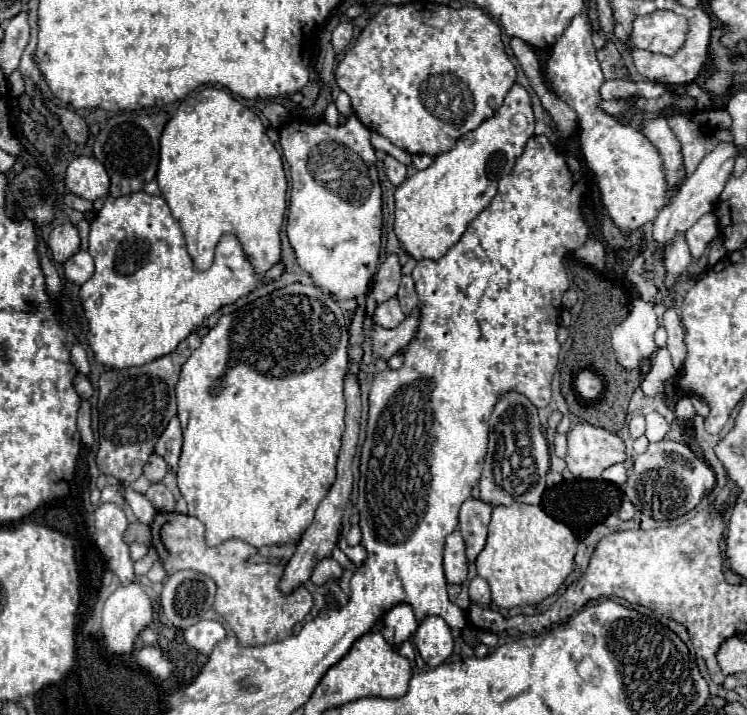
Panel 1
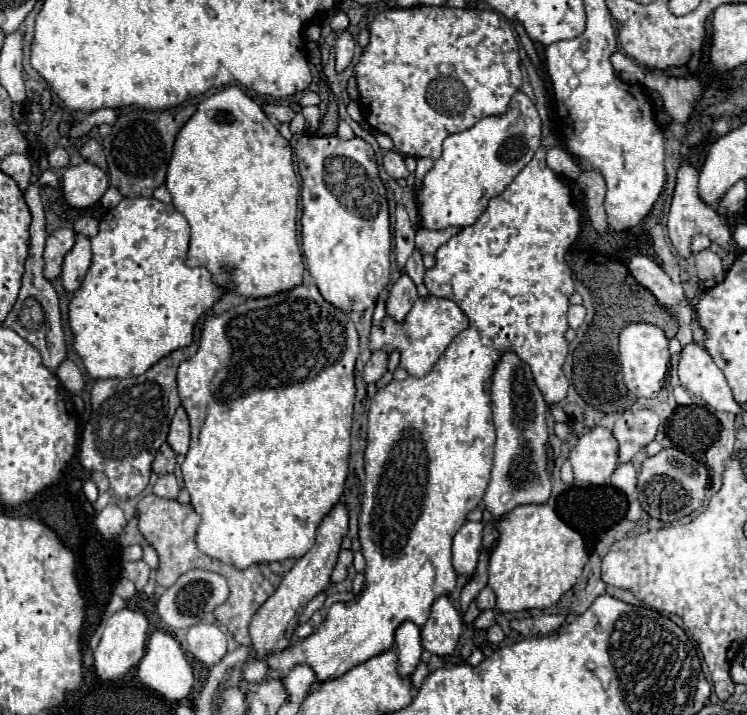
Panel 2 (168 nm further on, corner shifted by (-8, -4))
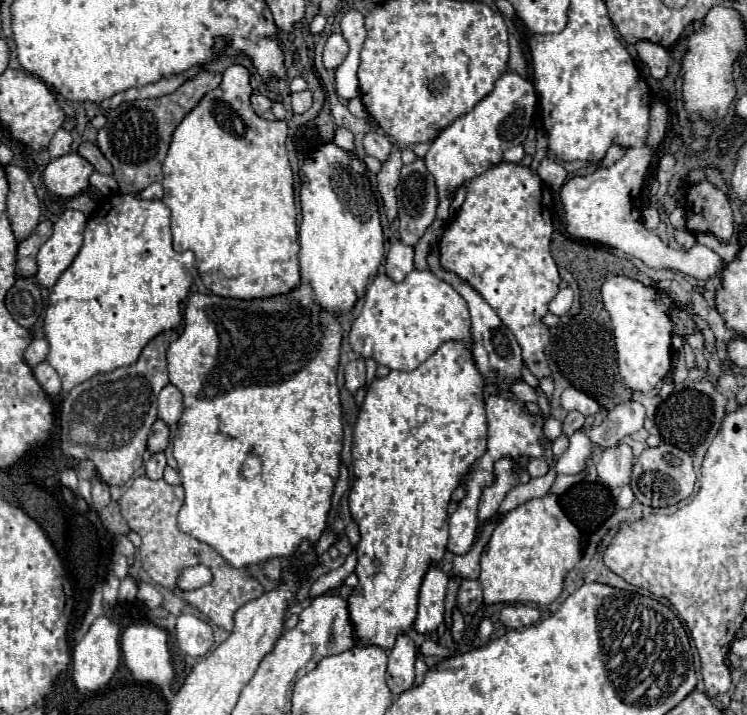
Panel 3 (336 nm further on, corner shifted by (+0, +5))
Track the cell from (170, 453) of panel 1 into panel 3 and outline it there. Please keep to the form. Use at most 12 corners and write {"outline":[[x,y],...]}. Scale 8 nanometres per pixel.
{"outline":[[175,385],[161,389],[159,417],[177,423],[183,411],[183,395]]}

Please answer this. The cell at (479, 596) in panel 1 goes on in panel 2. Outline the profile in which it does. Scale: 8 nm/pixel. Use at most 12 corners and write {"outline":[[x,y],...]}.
{"outline":[[485,586],[477,596],[479,610],[495,608],[495,592]]}

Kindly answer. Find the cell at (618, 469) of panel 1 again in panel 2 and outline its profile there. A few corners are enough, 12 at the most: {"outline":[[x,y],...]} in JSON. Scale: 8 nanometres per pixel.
{"outline":[[631,462],[619,464],[611,484],[625,494],[637,486]]}

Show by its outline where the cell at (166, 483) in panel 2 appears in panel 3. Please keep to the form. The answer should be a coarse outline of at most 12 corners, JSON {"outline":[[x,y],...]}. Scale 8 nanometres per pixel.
{"outline":[[153,453],[147,461],[147,477],[161,479],[165,453]]}

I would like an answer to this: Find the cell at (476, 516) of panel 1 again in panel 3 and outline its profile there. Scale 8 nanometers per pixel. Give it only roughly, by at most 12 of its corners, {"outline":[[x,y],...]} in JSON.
{"outline":[[453,611],[453,641],[463,639],[463,615],[461,611]]}

